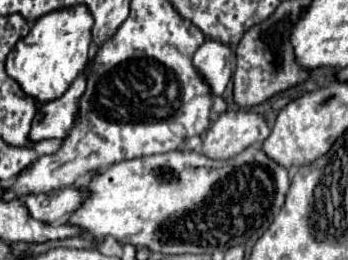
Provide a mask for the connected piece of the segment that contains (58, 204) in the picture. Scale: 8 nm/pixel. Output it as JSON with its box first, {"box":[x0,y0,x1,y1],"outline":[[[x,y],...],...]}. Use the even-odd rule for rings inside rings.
{"box":[23,187,89,225],"outline":[[[63,187],[59,191],[49,193],[47,205],[43,205],[47,195],[37,195],[37,199],[35,199],[35,195],[31,193],[31,195],[25,195],[23,201],[33,219],[57,225],[57,223],[69,221],[73,211],[77,211],[77,207],[81,207],[81,203],[85,201],[85,195],[89,195],[89,193],[79,187]]]}

